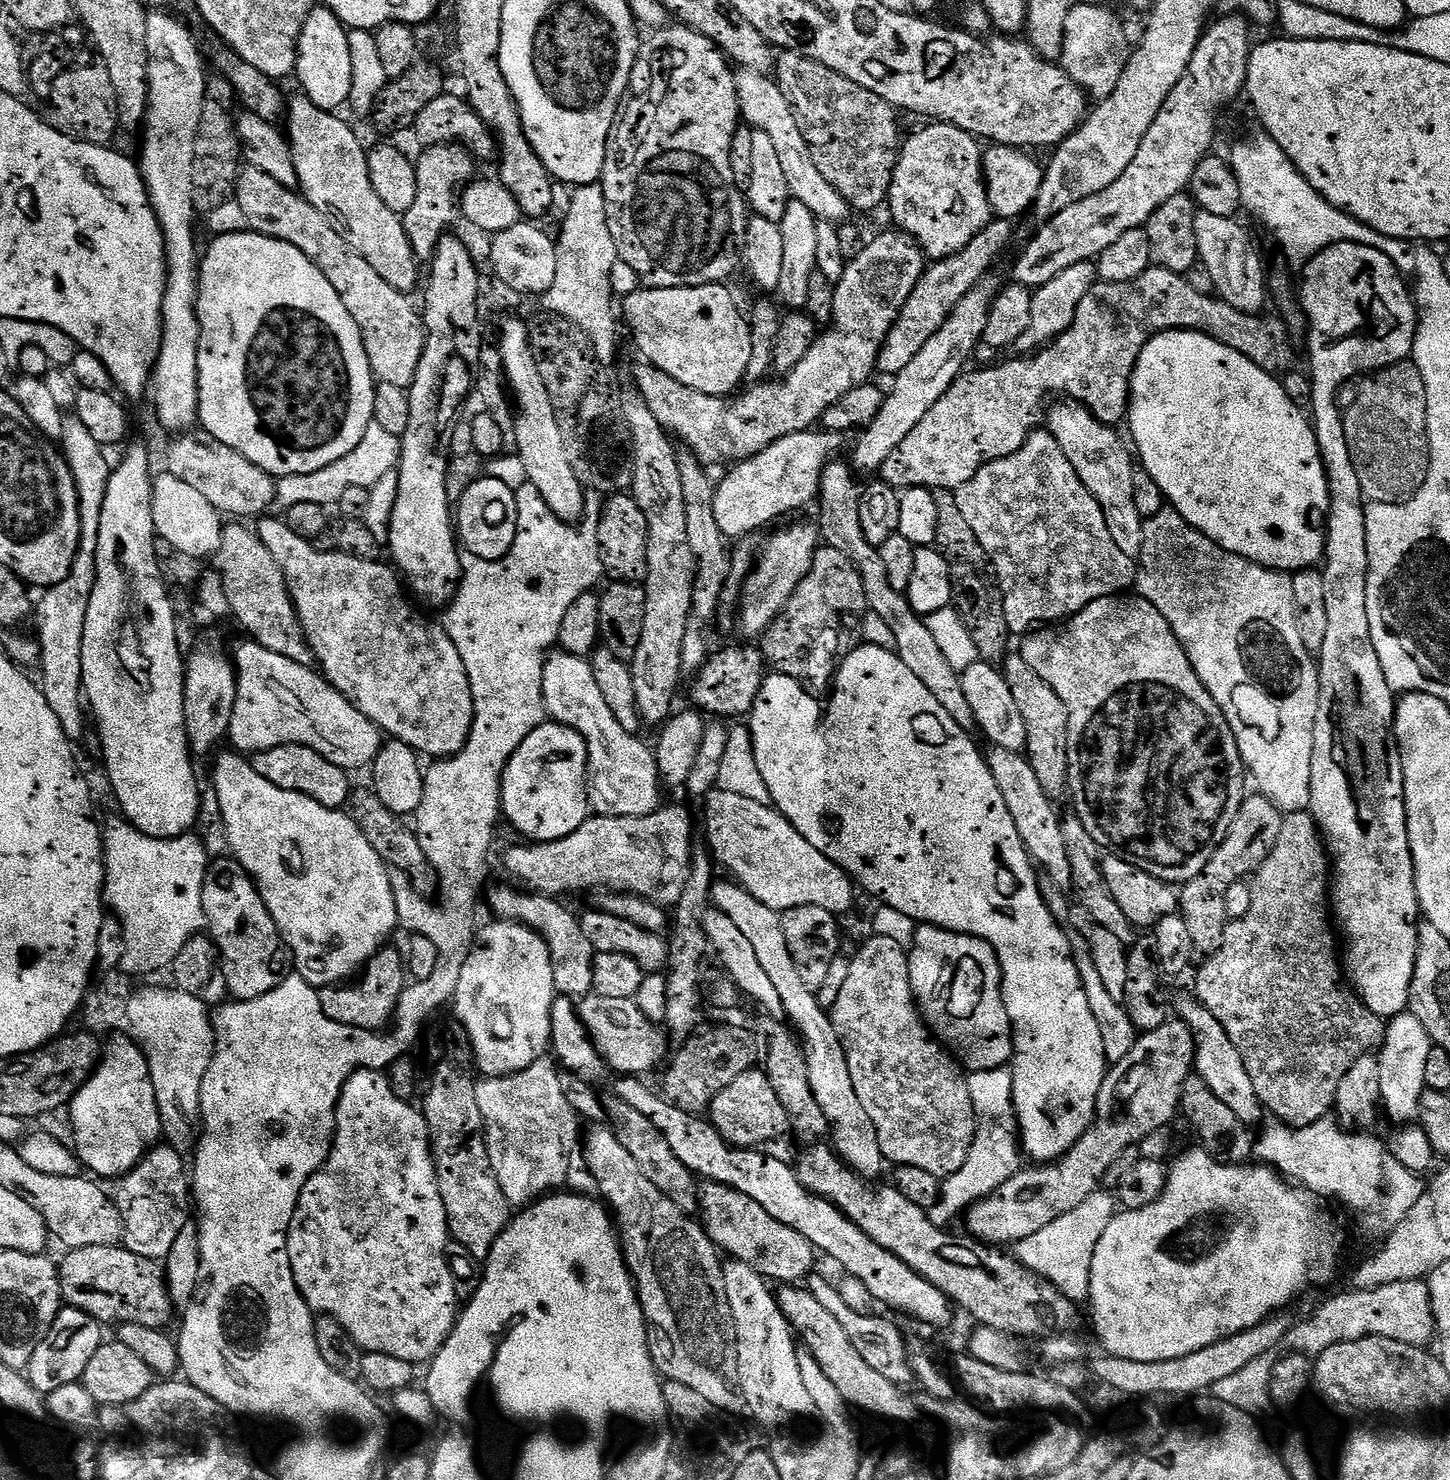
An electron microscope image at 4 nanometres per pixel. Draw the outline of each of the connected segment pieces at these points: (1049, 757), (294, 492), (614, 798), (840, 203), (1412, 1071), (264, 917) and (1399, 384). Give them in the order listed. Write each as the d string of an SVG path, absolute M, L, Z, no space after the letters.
M1009 654L1002 661L1002 671L1006 686L1010 686L1010 695L1022 713L1022 722L1026 722L1026 755L1042 790L1053 802L1060 802L1068 792L1068 711L1062 698L1054 694L1050 682L1037 674L1018 654Z
M371 424L362 434L362 442L346 458L318 470L314 474L298 474L297 476L283 477L276 485L276 498L284 498L290 502L290 507L296 503L316 503L323 506L335 505L350 490L350 486L362 486L371 490L382 474L397 471L400 463L400 442L401 437L389 434L382 430L382 426Z
M556 650L545 659L544 662L544 677L542 678L542 694L544 695L544 711L557 724L569 724L574 730L578 730L578 734L582 734L582 738L588 747L588 803L591 811L598 816L649 816L651 812L655 812L661 807L660 788L662 789L662 781L660 771L656 765L656 753L651 747L648 748L639 739L637 733L627 732L622 728L618 718L614 718L614 713L611 712L610 706L606 706L606 702L602 699L602 690L598 690L598 682L594 682L594 670L591 663L585 657L572 656L569 652Z
M741 67L736 72L736 89L743 123L751 126L757 132L770 134L776 153L778 153L778 159L782 162L782 171L786 174L786 186L789 193L806 206L810 206L817 220L847 221L850 207L846 198L836 192L834 186L826 182L826 178L818 172L806 139L803 138L797 123L794 122L794 114L791 112L787 95L782 92L775 79L763 72Z
M1401 1014L1387 1021L1378 1059L1382 1070L1380 1098L1383 1111L1384 1108L1388 1111L1390 1119L1412 1122L1419 1117L1420 1099L1426 1091L1426 1058L1430 1058L1433 1047L1430 1034L1426 1034L1426 1026L1422 1026L1416 1016Z
M235 858L227 859L213 859L209 863L200 886L200 907L203 919L206 921L207 931L216 942L218 964L222 969L222 980L224 976L225 986L233 992L236 1000L253 1000L270 994L270 990L278 987L285 976L289 975L290 953L284 947L284 940L279 930L276 929L270 910L266 910L255 880Z
M1407 359L1392 364L1389 368L1377 368L1375 372L1365 375L1359 381L1359 386L1358 398L1354 398L1354 406L1343 409L1342 415L1346 430L1346 446L1350 446L1350 462L1354 462L1354 471L1358 473L1358 482L1364 491L1364 499L1373 504L1404 504L1416 496L1418 490L1422 490L1428 471L1432 469L1432 451L1428 445L1428 419L1426 418L1426 382L1422 382L1422 374L1418 366L1411 359Z

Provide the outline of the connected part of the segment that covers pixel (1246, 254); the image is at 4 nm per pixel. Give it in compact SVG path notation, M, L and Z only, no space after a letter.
M1197 211L1196 213L1196 237L1198 238L1198 250L1200 251L1200 255L1198 257L1199 263L1204 264L1206 266L1206 270L1210 270L1210 278L1214 278L1214 286L1216 287L1216 292L1218 293L1220 299L1225 300L1226 302L1230 302L1230 306L1234 306L1238 310L1242 310L1243 312L1250 312L1253 314L1259 313L1261 311L1260 307L1263 306L1264 303L1269 303L1270 300L1270 284L1266 279L1266 272L1264 276L1264 264L1260 261L1260 256L1256 253L1256 248L1252 245L1252 240L1248 237L1248 232L1243 228L1242 225L1239 224L1239 219L1227 216L1226 218L1218 218L1218 214L1210 214L1209 212L1201 212Z

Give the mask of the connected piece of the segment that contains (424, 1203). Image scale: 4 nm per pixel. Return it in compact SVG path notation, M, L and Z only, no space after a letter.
M367 1066L356 1069L351 1078L344 1084L344 1093L336 1107L336 1139L332 1145L332 1153L323 1168L306 1182L292 1219L292 1231L288 1238L288 1253L292 1273L296 1279L300 1293L313 1313L332 1316L348 1331L350 1338L364 1352L390 1354L393 1358L402 1358L406 1362L419 1365L420 1360L431 1361L436 1353L443 1348L454 1325L458 1320L458 1299L455 1290L455 1278L449 1264L450 1233L448 1215L442 1202L442 1194L436 1177L436 1157L434 1141L424 1120L424 1113L419 1107L411 1108L409 1101L399 1097L389 1077L383 1071Z

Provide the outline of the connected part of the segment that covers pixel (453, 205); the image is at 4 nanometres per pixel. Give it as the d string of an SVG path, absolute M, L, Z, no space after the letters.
M430 144L423 149L424 153L415 157L418 174L418 194L414 206L402 213L406 238L414 250L417 261L431 261L438 242L449 235L452 223L458 220L458 197L462 189L477 175L477 157L462 144Z

